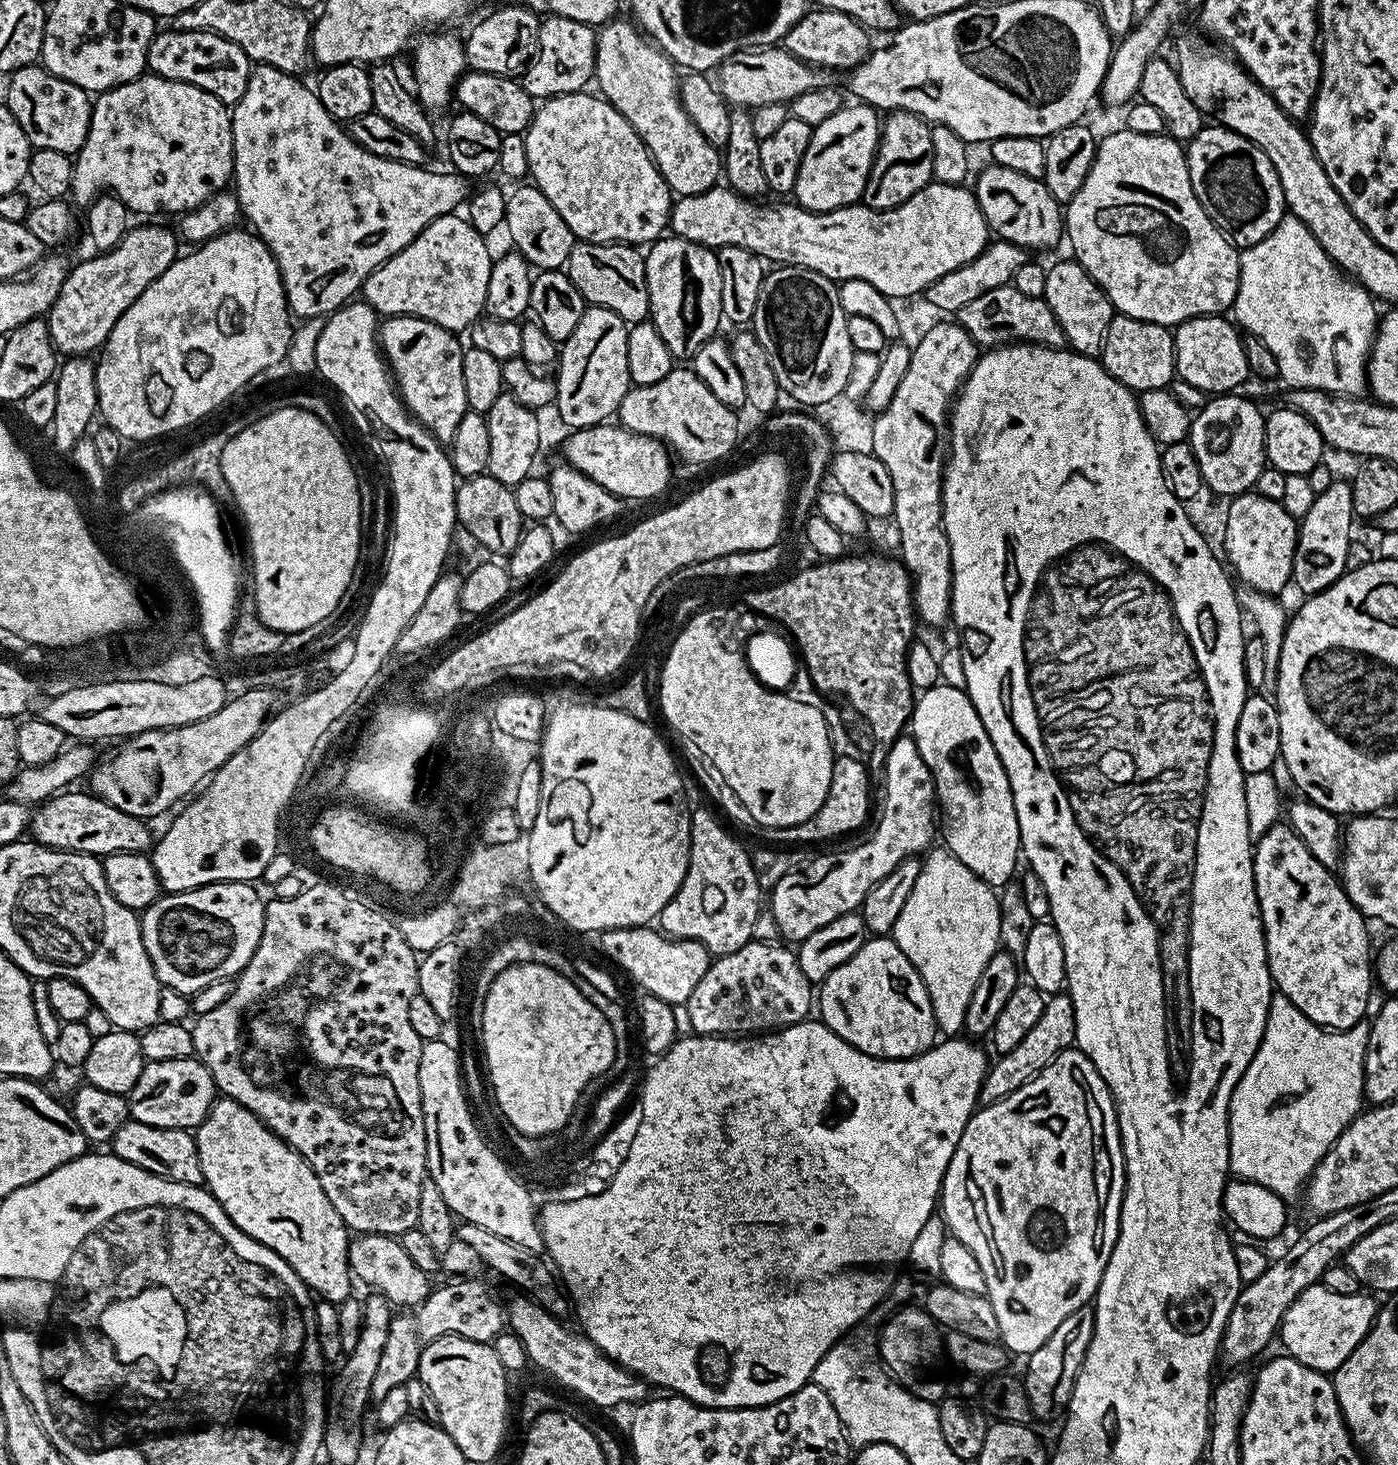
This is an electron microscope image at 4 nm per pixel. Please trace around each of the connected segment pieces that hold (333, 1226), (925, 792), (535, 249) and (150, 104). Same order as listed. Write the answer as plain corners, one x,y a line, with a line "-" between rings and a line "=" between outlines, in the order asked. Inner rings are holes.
227,1098
217,1099
216,1103
212,1105
212,1111
200,1123
199,1128
195,1129
194,1135
196,1137
196,1149
198,1150
198,1162
202,1166
202,1174
204,1175
204,1184
209,1192
219,1204
222,1209
230,1216
234,1222
234,1226
249,1235
250,1238
256,1239
262,1245
274,1250
275,1254
292,1267
293,1277
305,1289
313,1288
317,1292
317,1297
320,1300
328,1300
334,1305
341,1305
345,1300
353,1295
352,1284
354,1285
354,1277
352,1269
348,1266
348,1246
350,1243
350,1229
342,1222
342,1218
338,1214
338,1210
334,1210
334,1206
330,1206
330,1198
326,1198
326,1194
322,1190
322,1186
318,1182
318,1178
314,1174
314,1170
300,1155
289,1146
282,1138
278,1138
269,1130
263,1122
254,1115
250,1110
246,1110
246,1106
242,1106
238,1102
229,1100
=
901,734
887,745
888,757
884,760
884,809
880,821
869,840
845,852
832,852
829,856
809,859
803,868
795,868
778,886
770,889
770,911
777,933
785,941
805,940
814,930
822,930
826,922
842,918
842,914
855,912
863,904
866,894
894,866
909,858
919,857
929,851
932,835
938,832
938,801
936,783
930,766
922,762
918,746
911,735
=
534,186
516,188
507,193
506,214
503,227
508,228
508,236
512,239
511,247
521,252
529,265
536,270
560,270
570,258
570,250
577,244
576,235
562,222
562,214
550,206
550,198
542,194
=
145,74
137,80
131,80
120,84
117,88
111,88
109,92
101,92
95,97
90,118
90,130
86,134
86,142
80,147
80,151
74,156
74,178
72,179
71,199
81,206
87,206
97,196
108,193
117,196
129,213
136,212
176,212
183,214
194,210
206,203
217,192
223,192
229,187
232,180
232,118
229,105
223,104
214,94
202,90
198,86
190,86
186,82
174,82
161,76

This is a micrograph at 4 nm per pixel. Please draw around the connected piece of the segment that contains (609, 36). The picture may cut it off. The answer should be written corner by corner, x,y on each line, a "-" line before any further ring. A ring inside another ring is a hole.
620,19
603,25
596,37
594,84
600,87
599,95
634,126
662,178
677,197
697,196
717,187
722,176
722,156
682,106
677,65
631,19

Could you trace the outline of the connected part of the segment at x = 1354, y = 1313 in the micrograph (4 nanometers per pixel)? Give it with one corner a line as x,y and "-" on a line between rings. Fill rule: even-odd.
1321,1282
1312,1284
1294,1302
1290,1302
1290,1310
1280,1323
1279,1343
1284,1343
1283,1351
1298,1362
1310,1366
1325,1374
1335,1373
1346,1358
1366,1338
1376,1320
1378,1304
1371,1300
1371,1295
1355,1292
1354,1294
1334,1294
1334,1290
1326,1290

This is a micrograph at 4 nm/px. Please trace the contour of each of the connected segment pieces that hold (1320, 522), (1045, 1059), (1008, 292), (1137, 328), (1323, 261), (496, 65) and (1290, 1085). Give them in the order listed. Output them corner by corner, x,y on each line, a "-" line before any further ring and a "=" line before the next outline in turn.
1333,479
1326,490
1316,494
1314,506
1299,521
1296,533
1296,553
1292,563
1291,583
1305,597
1326,590
1349,567
1348,551
1352,548
1352,486
1347,479
=
1067,991
1049,995
1044,1001
1042,1018
1038,1018
1035,1026
1027,1032
1026,1038
1022,1038
1022,1042
1018,1042
1018,1046
1014,1046
1014,1050
1001,1052
995,1057
994,1063
989,1067
988,1077
980,1087
979,1103
981,1105
993,1104
1014,1094
1033,1076
1038,1075
1058,1054
1073,1047
1075,1042
1074,1002
1068,997
=
1011,282
994,290
986,290
986,294
974,298
974,302
966,302
958,313
958,323
984,350
1017,342
1058,349
1063,349
1066,344
1062,326
1058,318
1054,318
1054,310
1050,310
1048,303
1043,298
1026,298
1026,294
1022,294
1022,290
1015,288
=
1113,315
1102,349
1104,368
1115,380
1137,394
1146,390
1168,388
1176,376
1176,351
1172,337
1173,333
1163,324
=
1285,213
1262,242
1240,252
1233,319
1241,329
1266,342
1270,354
1274,354
1278,362
1279,379
1292,388
1321,388
1324,392
1357,398
1365,395
1368,354
1380,320
1374,303
1371,293
1359,283
1345,278
1306,224
1292,213
=
520,2
494,9
469,30
468,37
463,37
465,65
473,72
519,77
536,55
536,33
540,22
541,17
=
1273,995
1268,1007
1268,1021
1262,1042
1246,1066
1246,1074
1232,1091
1228,1107
1228,1166
1233,1177
1266,1186
1286,1202
1303,1193
1314,1166
1334,1146
1338,1134
1354,1117
1360,1115
1364,1099
1364,1059
1368,1041
1368,1024
1329,1030
1306,1018
1294,1002

